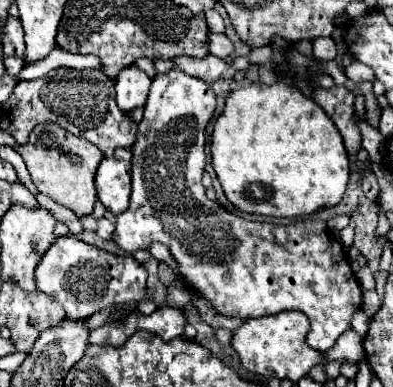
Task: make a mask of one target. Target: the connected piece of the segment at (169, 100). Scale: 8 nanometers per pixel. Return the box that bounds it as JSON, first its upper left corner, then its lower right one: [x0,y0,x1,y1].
[113,70,361,350]

